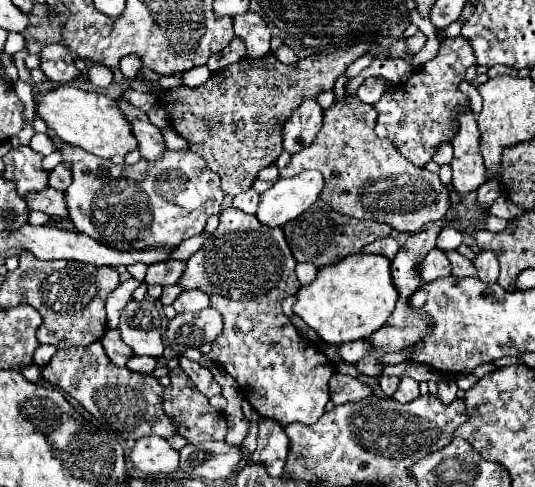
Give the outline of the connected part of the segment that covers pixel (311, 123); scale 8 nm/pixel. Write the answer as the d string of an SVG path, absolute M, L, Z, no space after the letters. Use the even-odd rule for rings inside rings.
M304 100L302 106L290 116L290 120L284 124L282 138L284 138L284 152L290 156L304 150L304 146L310 146L316 134L322 126L322 114L324 110L316 100Z

